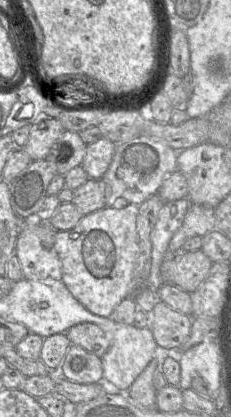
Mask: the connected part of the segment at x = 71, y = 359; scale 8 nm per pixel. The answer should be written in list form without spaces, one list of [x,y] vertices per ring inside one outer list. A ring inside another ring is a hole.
[[[71,345],[60,366],[61,378],[79,383],[94,384],[103,381],[101,358],[77,345]]]

